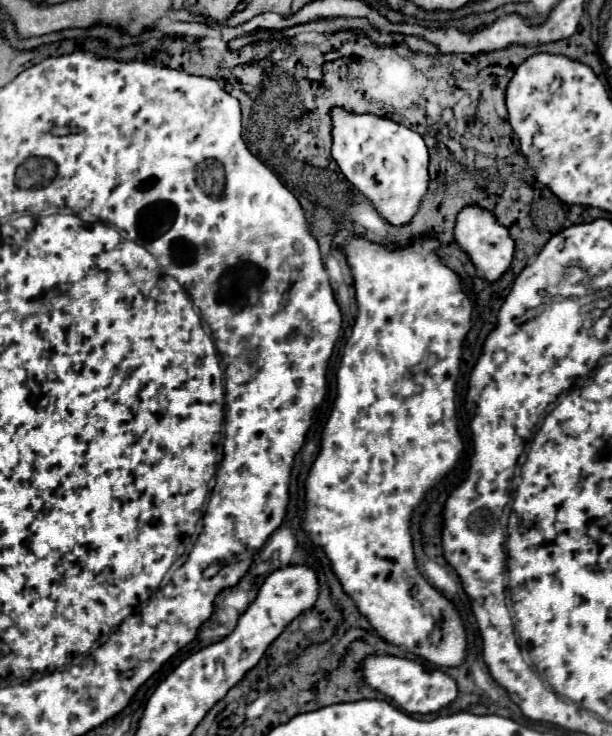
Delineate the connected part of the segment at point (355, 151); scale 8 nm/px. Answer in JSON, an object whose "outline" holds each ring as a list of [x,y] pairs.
{"outline":[[[342,106],[330,108],[332,158],[348,182],[352,182],[394,226],[408,224],[428,188],[428,148],[422,136],[390,118],[354,114]]]}

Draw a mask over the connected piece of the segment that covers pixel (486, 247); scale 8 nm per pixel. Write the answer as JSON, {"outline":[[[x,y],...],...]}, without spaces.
{"outline":[[[472,204],[472,206],[464,206],[460,210],[458,220],[456,220],[456,228],[454,228],[454,238],[462,246],[462,250],[468,252],[470,260],[474,262],[474,266],[484,272],[484,278],[488,282],[496,282],[512,262],[514,240],[510,238],[508,228],[502,226],[496,220],[496,216],[490,210],[482,208],[482,206]]]}

